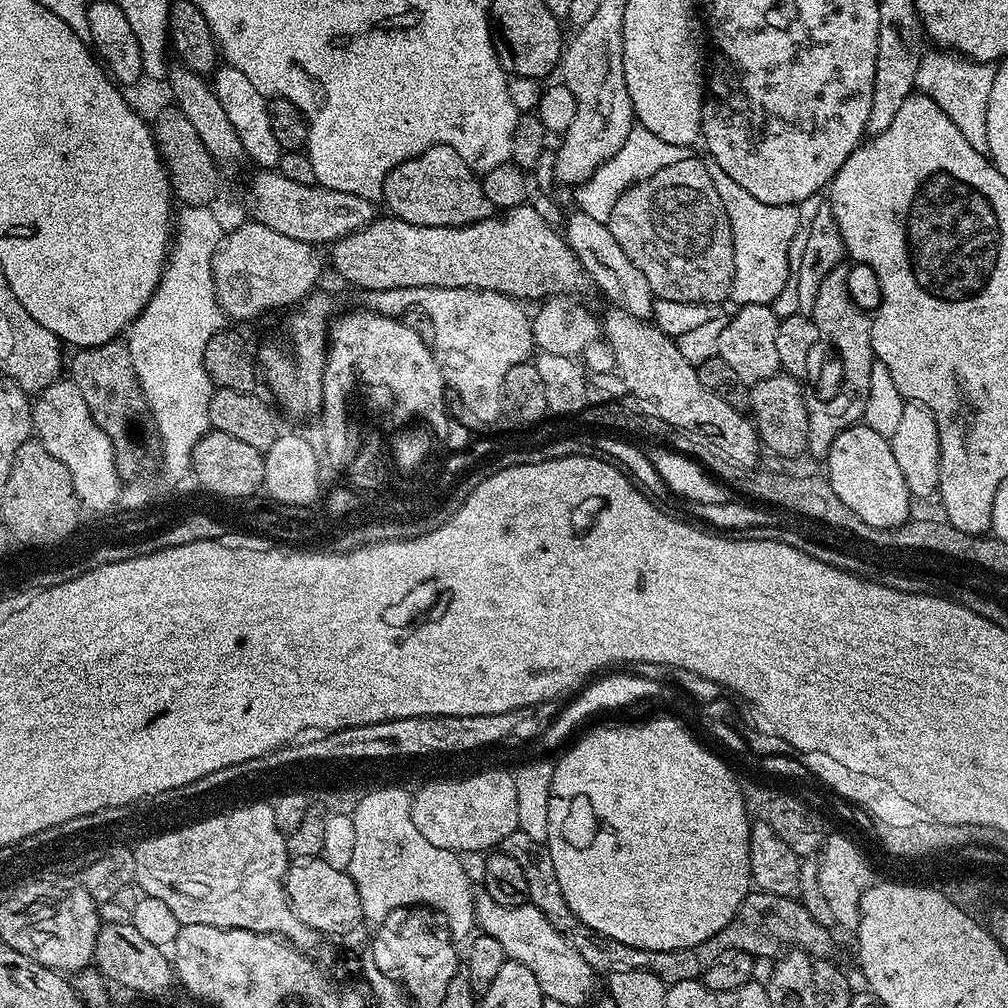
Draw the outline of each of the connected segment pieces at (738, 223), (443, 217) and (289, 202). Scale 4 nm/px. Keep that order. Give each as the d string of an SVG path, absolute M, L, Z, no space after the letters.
M709 163L708 173L714 182L714 190L718 190L718 198L722 198L734 242L734 278L728 291L731 303L736 306L775 305L792 272L792 243L800 232L801 209L794 204L761 202L754 194L742 190L742 186L717 164Z
M435 144L390 170L384 179L382 200L388 203L392 211L389 213L395 219L405 220L414 226L460 228L493 215L492 203L490 198L486 198L480 181L481 177L462 162L454 146Z
M260 170L255 174L257 176L248 184L247 215L257 224L270 226L270 230L278 230L278 234L286 234L286 238L328 246L377 219L377 205L358 194L330 190L318 183L293 182L279 170Z

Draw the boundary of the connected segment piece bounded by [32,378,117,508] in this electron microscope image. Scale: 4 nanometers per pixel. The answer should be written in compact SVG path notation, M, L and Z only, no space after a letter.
M70 378L55 380L35 397L32 404L32 430L40 441L62 466L71 469L76 486L84 501L94 508L107 508L116 498L116 474L113 472L113 451L110 438L94 422L82 390Z

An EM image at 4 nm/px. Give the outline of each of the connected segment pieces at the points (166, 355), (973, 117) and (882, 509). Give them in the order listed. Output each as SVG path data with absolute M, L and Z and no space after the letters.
M181 207L174 216L174 235L170 241L164 273L160 275L150 302L146 302L126 333L130 358L134 362L134 374L138 374L140 389L152 411L156 433L165 447L166 470L171 476L181 473L181 469L184 469L188 459L192 457L194 446L209 431L208 411L214 386L204 369L204 351L206 342L210 342L215 332L221 331L226 324L224 311L220 309L214 290L212 273L212 259L221 239L222 231L209 207Z
M928 50L918 62L915 91L942 106L942 114L962 130L966 142L970 142L974 150L987 153L986 106L990 102L990 86L994 86L995 73L995 63L969 60L951 50Z
M863 422L850 426L834 438L826 457L827 464L828 485L862 522L866 522L866 526L889 529L909 523L914 497L906 486L898 461L894 459L889 437L870 430L870 426Z

